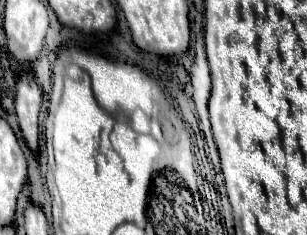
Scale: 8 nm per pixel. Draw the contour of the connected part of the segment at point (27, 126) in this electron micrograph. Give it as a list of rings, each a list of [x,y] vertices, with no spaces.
[[[28,72],[16,84],[16,116],[24,140],[34,154],[38,152],[40,106],[42,106],[42,90],[34,80],[34,76]]]

